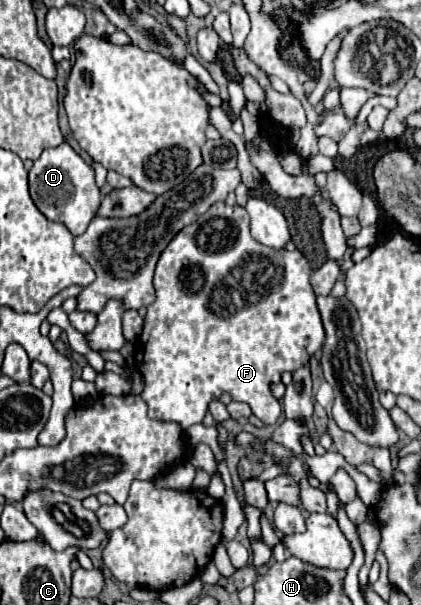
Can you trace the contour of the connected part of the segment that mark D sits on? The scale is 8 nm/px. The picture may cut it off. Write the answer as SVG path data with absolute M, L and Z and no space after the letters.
M67 144L47 148L29 170L29 192L39 208L39 212L53 222L61 222L69 228L73 236L79 236L87 230L91 218L97 214L101 204L101 194L95 184L93 168Z

